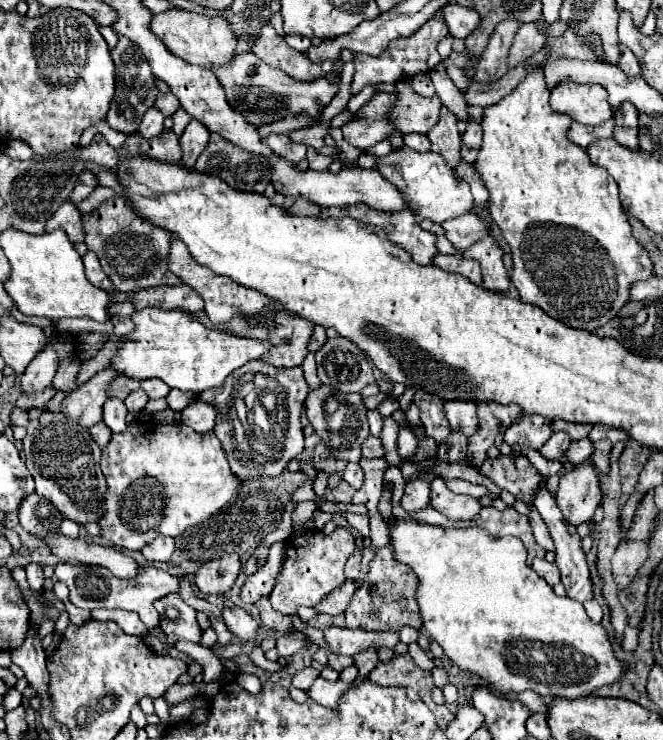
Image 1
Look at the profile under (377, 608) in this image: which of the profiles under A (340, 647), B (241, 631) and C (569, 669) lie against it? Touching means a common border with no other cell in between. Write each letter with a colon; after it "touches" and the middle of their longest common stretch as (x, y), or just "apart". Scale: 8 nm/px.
A: touches (371, 631)
B: apart
C: touches (416, 582)

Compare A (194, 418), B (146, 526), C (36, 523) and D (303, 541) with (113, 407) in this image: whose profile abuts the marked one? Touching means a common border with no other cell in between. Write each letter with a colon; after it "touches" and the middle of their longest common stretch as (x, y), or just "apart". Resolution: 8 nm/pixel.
A: apart
B: touches (121, 432)
C: apart
D: apart

